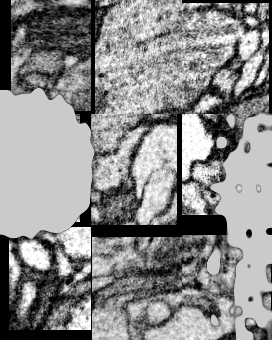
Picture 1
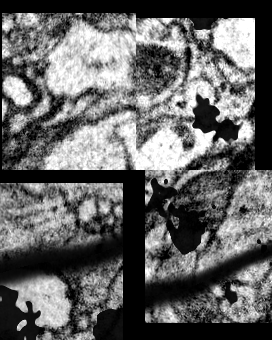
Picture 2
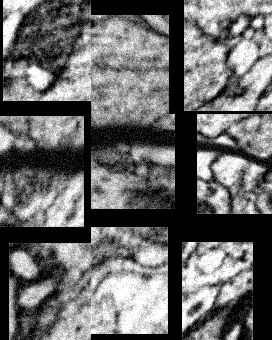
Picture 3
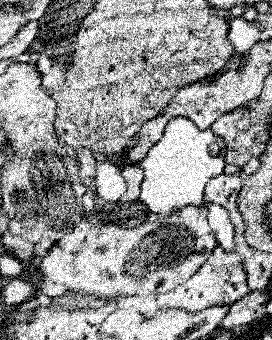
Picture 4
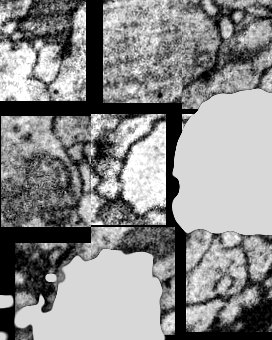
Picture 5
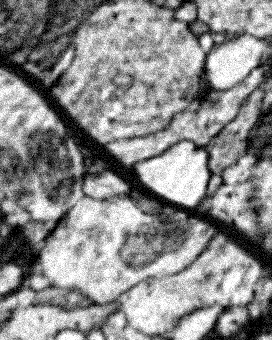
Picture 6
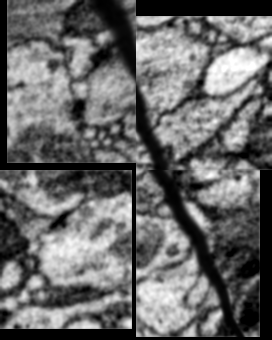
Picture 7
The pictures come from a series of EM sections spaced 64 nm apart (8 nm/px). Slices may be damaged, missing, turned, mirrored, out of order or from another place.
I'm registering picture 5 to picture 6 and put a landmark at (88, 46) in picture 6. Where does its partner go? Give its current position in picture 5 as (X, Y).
(109, 27)

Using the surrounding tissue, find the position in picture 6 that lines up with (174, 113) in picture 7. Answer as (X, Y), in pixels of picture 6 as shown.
(185, 112)

